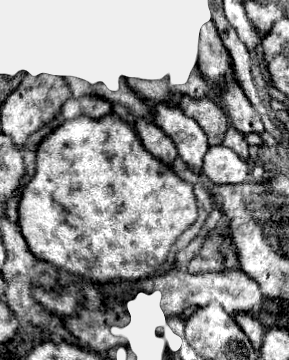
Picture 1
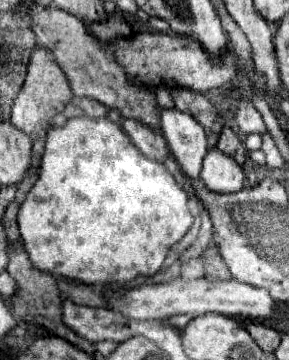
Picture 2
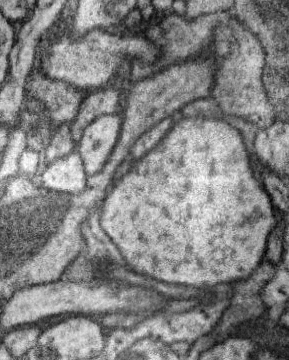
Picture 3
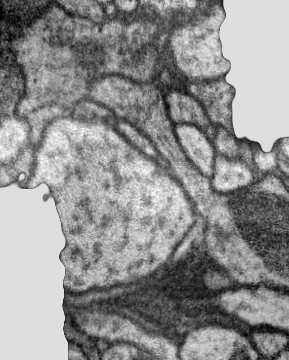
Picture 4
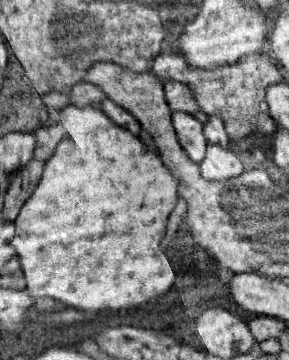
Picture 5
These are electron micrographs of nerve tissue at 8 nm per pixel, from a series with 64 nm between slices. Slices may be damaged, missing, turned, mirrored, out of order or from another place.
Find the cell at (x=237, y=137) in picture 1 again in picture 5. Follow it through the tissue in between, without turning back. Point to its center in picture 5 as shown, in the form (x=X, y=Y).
(x=215, y=131)

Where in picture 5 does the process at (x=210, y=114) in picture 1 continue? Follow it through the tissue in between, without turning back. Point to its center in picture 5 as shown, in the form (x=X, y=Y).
(x=179, y=98)

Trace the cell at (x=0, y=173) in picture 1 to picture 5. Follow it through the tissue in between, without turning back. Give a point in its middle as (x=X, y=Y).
(x=17, y=151)

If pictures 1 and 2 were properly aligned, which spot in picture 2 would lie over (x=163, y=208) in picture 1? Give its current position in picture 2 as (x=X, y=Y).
(x=163, y=213)

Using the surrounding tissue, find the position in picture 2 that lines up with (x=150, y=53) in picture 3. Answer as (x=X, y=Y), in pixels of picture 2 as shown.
(x=138, y=53)

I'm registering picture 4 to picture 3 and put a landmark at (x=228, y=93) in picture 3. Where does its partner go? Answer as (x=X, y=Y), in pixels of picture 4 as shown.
(x=59, y=91)

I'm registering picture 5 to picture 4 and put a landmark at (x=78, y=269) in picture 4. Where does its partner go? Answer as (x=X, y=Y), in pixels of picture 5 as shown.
(x=83, y=282)

